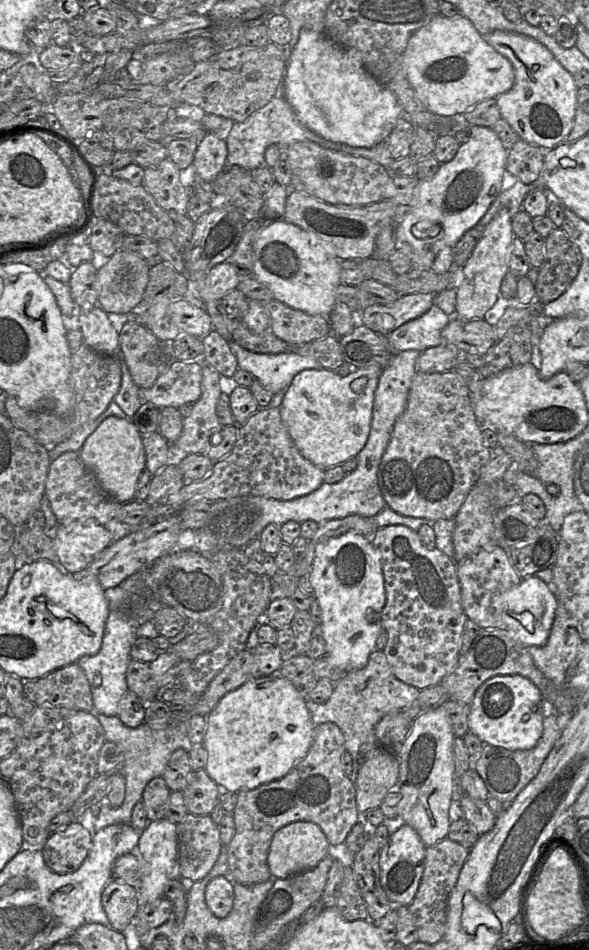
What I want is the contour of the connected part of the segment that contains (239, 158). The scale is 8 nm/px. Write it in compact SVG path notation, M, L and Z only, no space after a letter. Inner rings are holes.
M273 97L265 106L253 112L242 122L234 122L226 132L227 165L237 165L247 170L255 170L265 165L264 154L268 146L276 144L286 148L294 142L313 141L320 146L334 151L344 152L353 156L365 157L387 169L394 161L385 142L373 147L351 147L343 143L329 141L303 125L297 118L294 110L284 97Z

